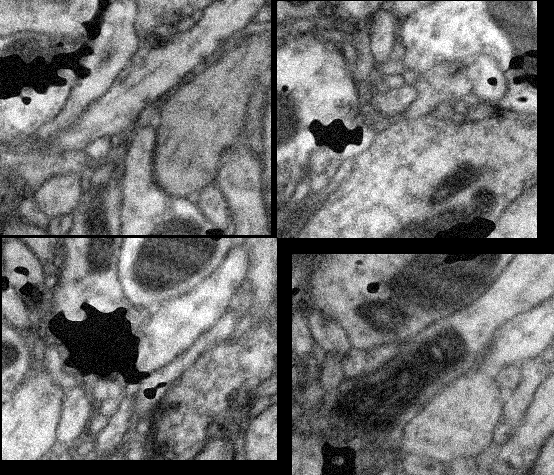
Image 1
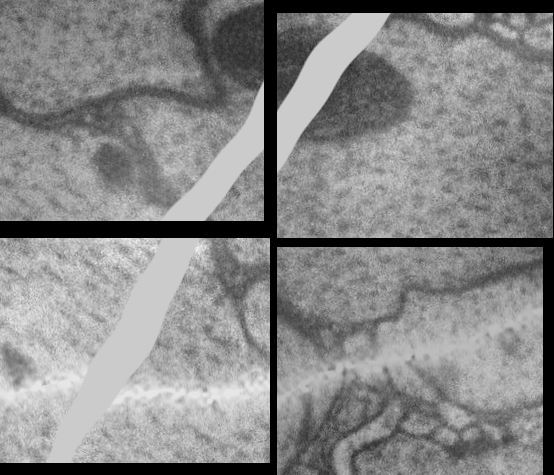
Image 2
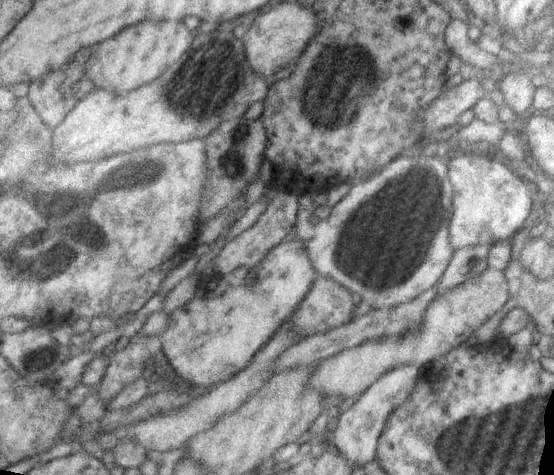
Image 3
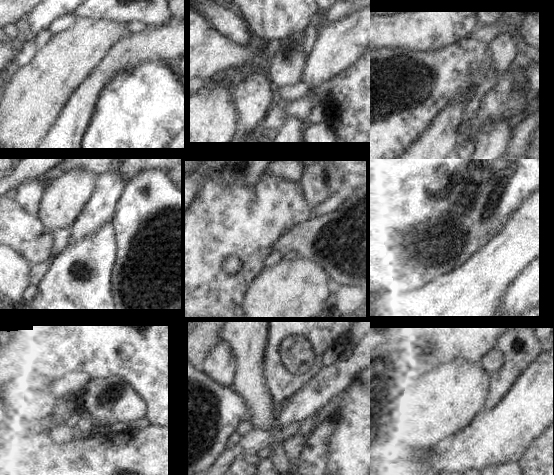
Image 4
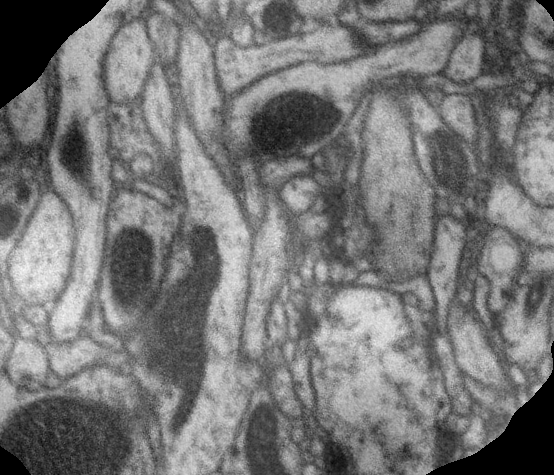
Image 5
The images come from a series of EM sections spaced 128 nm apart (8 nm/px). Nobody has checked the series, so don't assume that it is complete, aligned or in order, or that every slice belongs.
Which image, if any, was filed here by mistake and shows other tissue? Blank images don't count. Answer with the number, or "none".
2

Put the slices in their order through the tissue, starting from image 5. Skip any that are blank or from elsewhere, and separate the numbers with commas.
5, 1, 4, 3

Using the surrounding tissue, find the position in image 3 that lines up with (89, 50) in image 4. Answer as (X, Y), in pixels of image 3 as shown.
(251, 420)

